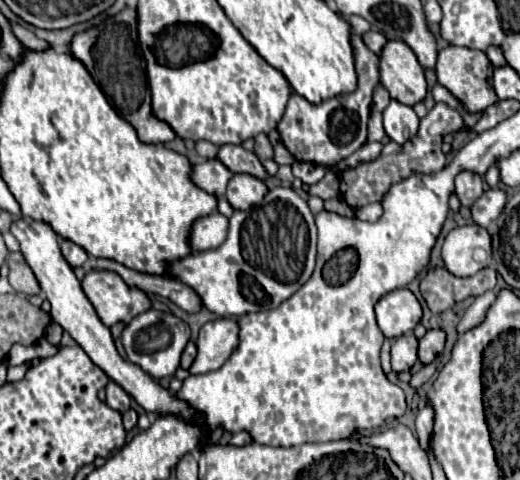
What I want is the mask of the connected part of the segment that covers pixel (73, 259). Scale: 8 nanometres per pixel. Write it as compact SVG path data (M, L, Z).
M65 240L65 242L61 244L61 252L63 252L63 256L65 256L65 260L69 262L71 268L83 266L83 262L87 260L87 252L85 252L81 246L73 244L71 240Z

